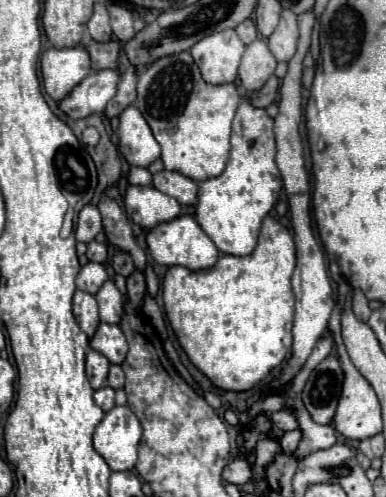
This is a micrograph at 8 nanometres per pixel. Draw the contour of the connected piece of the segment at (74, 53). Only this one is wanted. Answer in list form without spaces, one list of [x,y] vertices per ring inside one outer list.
[[[50,48],[42,54],[44,90],[58,102],[64,100],[90,72],[90,54],[84,48]]]

